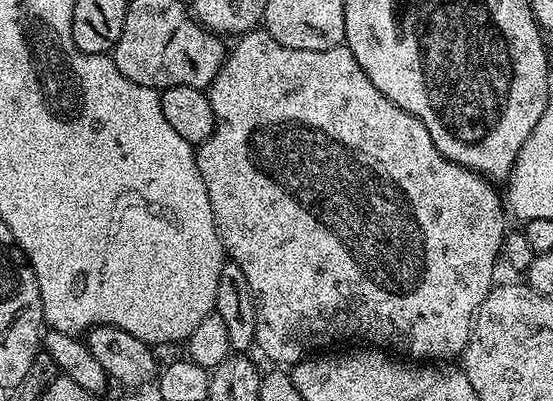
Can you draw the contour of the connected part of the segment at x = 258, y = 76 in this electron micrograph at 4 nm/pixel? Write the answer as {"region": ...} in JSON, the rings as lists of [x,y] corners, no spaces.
{"region":[[[253,29],[243,32],[233,43],[236,44],[233,47],[231,44],[224,64],[218,69],[218,73],[212,78],[211,83],[206,88],[206,94],[210,101],[210,109],[214,115],[216,127],[213,128],[208,140],[205,143],[199,144],[198,150],[196,151],[196,164],[202,173],[202,181],[206,185],[206,193],[210,193],[210,209],[214,213],[216,232],[220,234],[220,243],[224,246],[224,254],[231,262],[238,265],[238,269],[242,269],[242,273],[246,273],[246,281],[250,281],[250,289],[256,302],[255,346],[258,348],[258,351],[260,347],[261,353],[266,358],[273,359],[276,362],[273,364],[295,365],[309,353],[316,353],[321,349],[331,348],[328,347],[331,343],[340,343],[343,339],[368,338],[377,339],[381,343],[377,343],[381,348],[387,349],[397,356],[407,357],[412,361],[452,361],[455,360],[452,359],[455,355],[456,358],[463,356],[466,345],[468,344],[468,338],[472,332],[472,318],[475,317],[476,310],[482,305],[482,301],[494,286],[492,274],[496,271],[496,259],[498,263],[502,255],[504,236],[506,234],[506,226],[504,227],[506,207],[502,202],[501,192],[499,195],[492,188],[495,186],[485,176],[481,175],[480,172],[472,171],[470,168],[464,167],[461,163],[455,163],[447,159],[434,145],[434,141],[430,141],[430,133],[426,129],[426,125],[422,125],[422,121],[418,121],[418,117],[406,113],[406,109],[394,105],[394,101],[390,101],[390,97],[386,97],[382,93],[378,93],[378,89],[374,89],[374,81],[370,81],[370,77],[366,77],[366,73],[358,65],[358,61],[353,57],[347,46],[341,45],[334,49],[326,49],[325,51],[290,49],[289,47],[282,46],[278,41],[274,41],[274,37],[266,29]]]}

